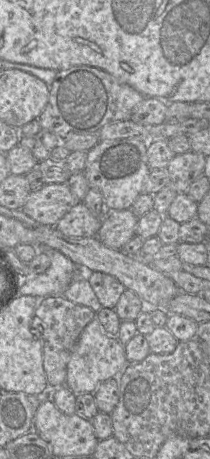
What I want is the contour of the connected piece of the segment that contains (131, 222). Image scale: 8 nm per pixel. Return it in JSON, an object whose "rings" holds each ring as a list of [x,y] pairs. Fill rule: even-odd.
{"rings":[[[131,209],[106,212],[97,237],[105,246],[121,250],[136,235],[138,223],[139,218]]]}

